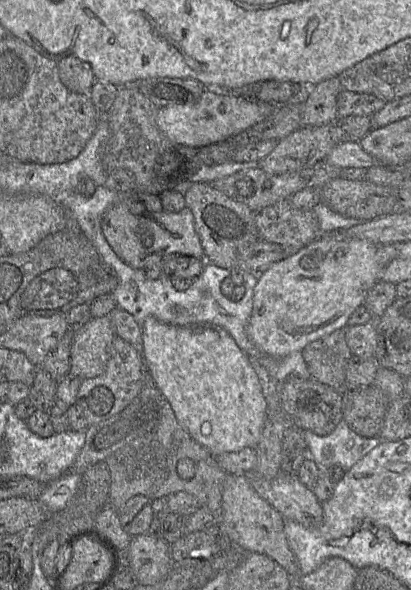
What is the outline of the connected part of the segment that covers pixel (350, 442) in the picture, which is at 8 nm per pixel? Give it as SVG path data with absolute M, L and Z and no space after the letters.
M342 419L334 431L327 436L303 430L307 455L325 470L340 466L347 472L368 452L381 443L380 437L363 437L349 428Z

